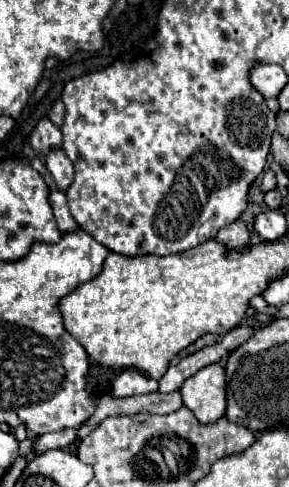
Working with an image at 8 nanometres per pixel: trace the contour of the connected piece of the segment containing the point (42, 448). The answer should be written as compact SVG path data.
M64 429L64 431L58 431L58 433L40 435L40 437L34 439L32 453L38 455L38 453L46 453L48 449L64 449L76 439L76 431L78 429Z

